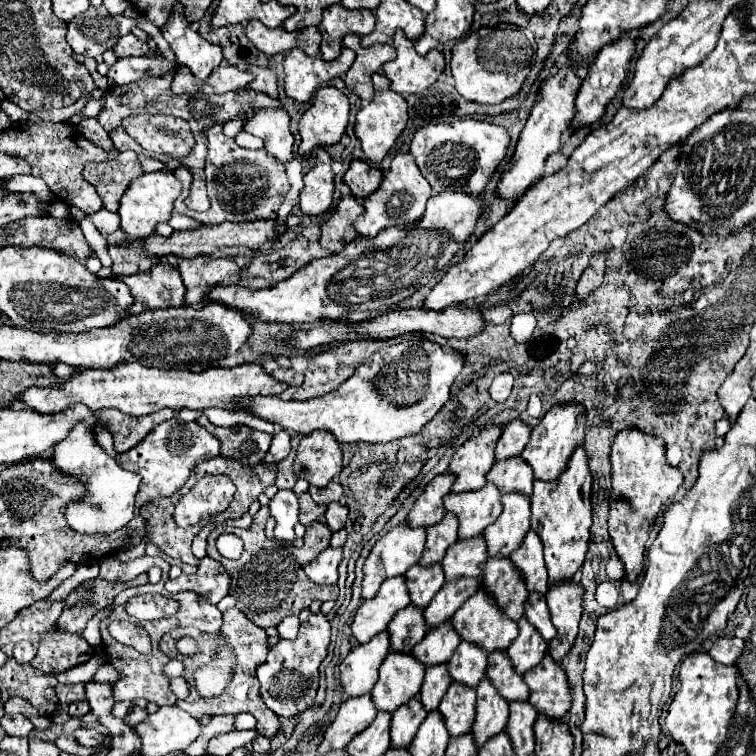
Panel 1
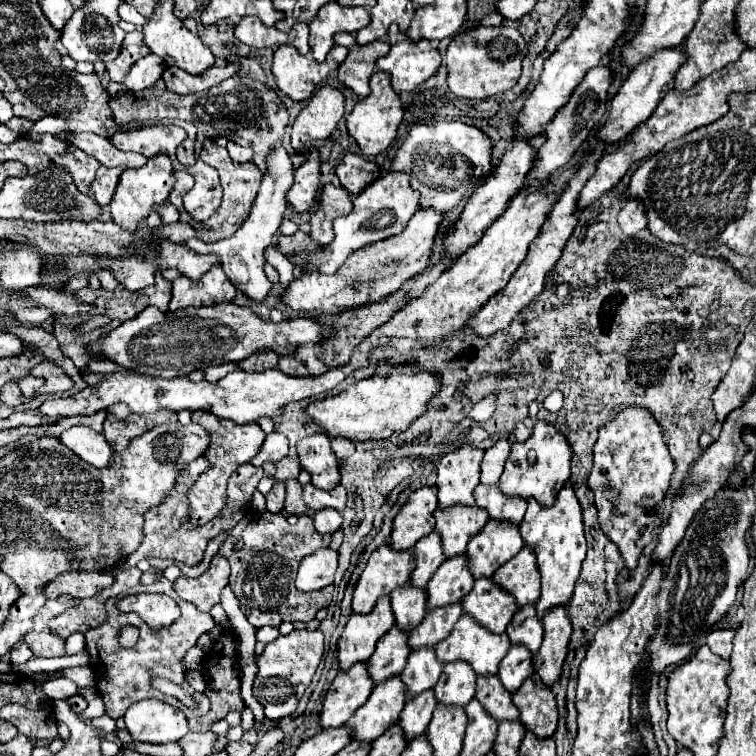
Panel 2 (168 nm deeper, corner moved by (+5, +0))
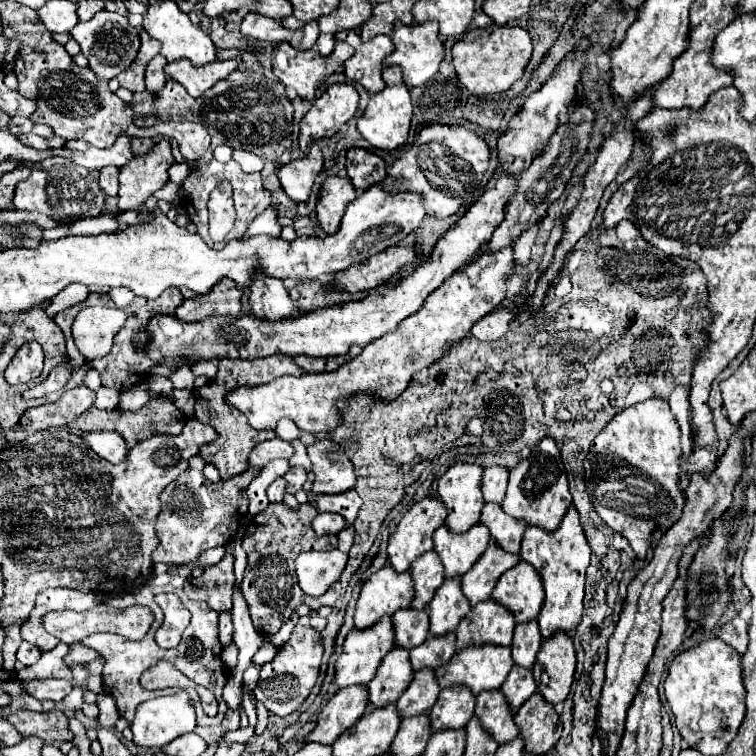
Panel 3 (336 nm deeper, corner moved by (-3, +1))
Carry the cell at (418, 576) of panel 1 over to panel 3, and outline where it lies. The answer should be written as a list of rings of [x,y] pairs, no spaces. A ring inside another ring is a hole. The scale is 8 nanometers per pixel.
[[[396,611],[394,623],[394,647],[414,649],[428,639],[428,613],[426,611]]]

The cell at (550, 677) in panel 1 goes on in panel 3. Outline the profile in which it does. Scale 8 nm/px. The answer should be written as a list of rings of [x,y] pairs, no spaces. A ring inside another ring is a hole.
[[[534,693],[532,699],[518,709],[514,723],[520,729],[524,751],[528,755],[546,755],[554,749],[562,733],[558,713],[550,707],[550,703],[542,703],[542,695],[538,693]]]

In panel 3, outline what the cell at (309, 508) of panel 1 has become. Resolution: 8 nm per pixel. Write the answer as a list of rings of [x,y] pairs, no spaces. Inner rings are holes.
[[[294,467],[284,475],[284,479],[286,479],[286,491],[296,493],[302,489],[302,485],[306,481],[306,471],[302,467]]]

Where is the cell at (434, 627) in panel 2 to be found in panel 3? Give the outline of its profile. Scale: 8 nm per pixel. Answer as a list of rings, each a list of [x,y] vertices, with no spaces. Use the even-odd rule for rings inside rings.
[[[454,633],[444,635],[444,637],[430,637],[422,647],[414,647],[410,651],[410,663],[412,671],[420,669],[438,669],[450,661],[454,655]]]

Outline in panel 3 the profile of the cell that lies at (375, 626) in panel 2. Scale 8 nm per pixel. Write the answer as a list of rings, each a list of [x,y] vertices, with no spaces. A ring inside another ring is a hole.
[[[380,619],[366,631],[352,629],[344,641],[344,651],[336,661],[336,685],[368,685],[394,645],[392,633],[390,619]]]

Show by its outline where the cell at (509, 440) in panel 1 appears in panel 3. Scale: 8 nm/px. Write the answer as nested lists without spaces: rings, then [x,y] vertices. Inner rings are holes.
[[[488,467],[482,473],[482,495],[486,503],[502,503],[506,497],[506,483],[508,483],[508,469],[506,467]]]

